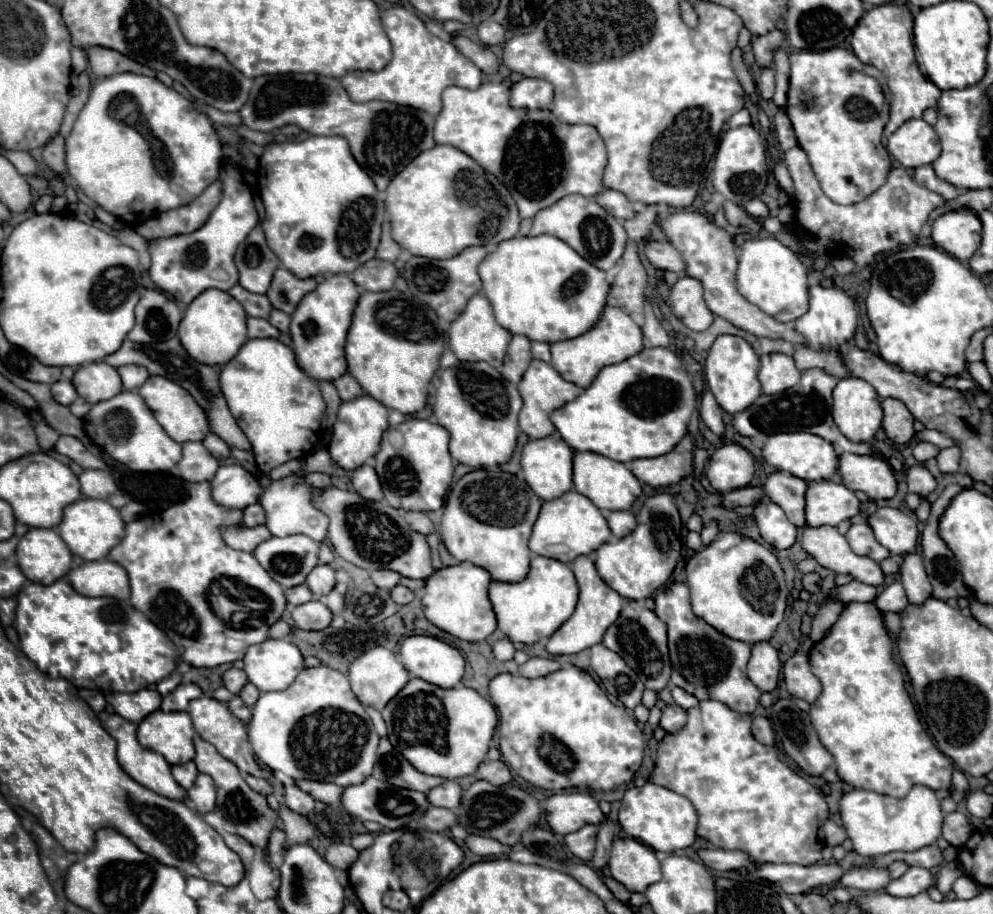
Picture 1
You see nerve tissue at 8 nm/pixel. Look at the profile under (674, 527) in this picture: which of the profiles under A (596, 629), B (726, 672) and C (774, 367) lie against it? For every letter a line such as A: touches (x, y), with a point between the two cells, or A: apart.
A: touches (604, 580)
B: touches (660, 588)
C: apart

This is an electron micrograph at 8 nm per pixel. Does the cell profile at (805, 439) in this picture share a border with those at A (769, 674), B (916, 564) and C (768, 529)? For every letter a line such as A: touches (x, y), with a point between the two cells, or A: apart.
A: apart
B: apart
C: apart

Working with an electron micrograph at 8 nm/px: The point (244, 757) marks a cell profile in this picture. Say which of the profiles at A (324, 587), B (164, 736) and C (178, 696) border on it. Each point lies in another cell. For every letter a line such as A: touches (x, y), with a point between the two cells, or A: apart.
A: apart
B: touches (192, 723)
C: touches (193, 699)

